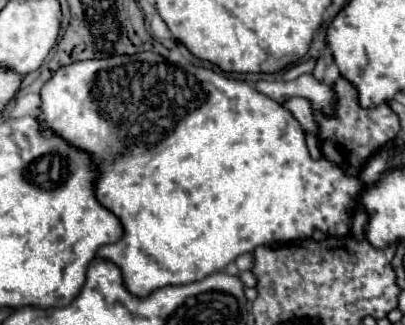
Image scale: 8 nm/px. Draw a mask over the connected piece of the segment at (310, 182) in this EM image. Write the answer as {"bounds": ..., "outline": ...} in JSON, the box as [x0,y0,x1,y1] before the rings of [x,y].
{"bounds":[39,52,365,296],"outline":[[[139,52],[133,56],[111,56],[105,60],[85,60],[85,62],[75,62],[71,66],[63,66],[43,86],[41,98],[43,98],[43,104],[41,104],[43,112],[39,116],[41,128],[49,126],[59,136],[63,136],[69,144],[93,154],[95,168],[99,170],[97,200],[105,208],[115,212],[115,216],[119,216],[125,228],[123,238],[115,244],[101,246],[97,256],[107,258],[121,268],[125,286],[135,296],[147,296],[155,288],[163,288],[163,286],[179,286],[179,284],[191,284],[191,282],[203,280],[205,276],[223,270],[237,256],[245,252],[253,252],[257,246],[263,246],[269,242],[293,242],[299,238],[311,238],[315,228],[319,228],[327,236],[345,236],[351,230],[353,208],[361,192],[365,190],[365,184],[359,178],[347,176],[339,168],[333,168],[333,164],[325,162],[323,158],[315,162],[307,152],[305,130],[299,126],[295,116],[287,108],[283,108],[279,102],[261,94],[253,84],[229,78],[224,73],[218,74],[211,68],[193,66],[193,64],[177,66],[159,54]]]}

